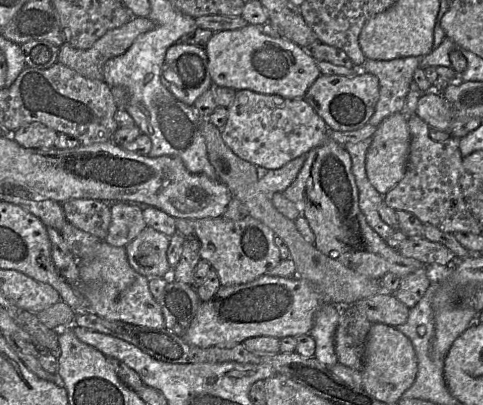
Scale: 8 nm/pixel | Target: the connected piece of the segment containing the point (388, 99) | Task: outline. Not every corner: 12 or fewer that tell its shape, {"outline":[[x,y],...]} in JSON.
{"outline":[[419,56],[392,60],[365,58],[362,72],[379,81],[379,100],[368,123],[405,112],[415,89]]}

